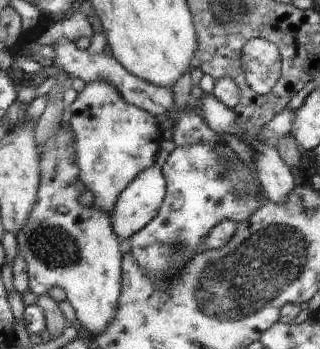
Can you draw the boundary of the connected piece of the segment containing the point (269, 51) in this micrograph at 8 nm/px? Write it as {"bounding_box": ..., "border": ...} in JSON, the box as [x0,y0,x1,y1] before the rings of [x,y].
{"bounding_box":[241,40,281,95],"border":[[[249,40],[241,48],[241,68],[249,88],[257,95],[268,94],[281,76],[280,51],[267,40]]]}

